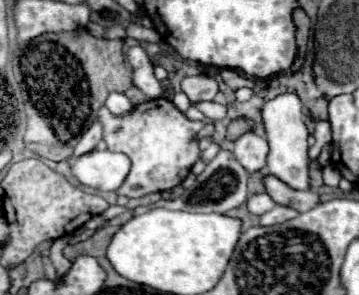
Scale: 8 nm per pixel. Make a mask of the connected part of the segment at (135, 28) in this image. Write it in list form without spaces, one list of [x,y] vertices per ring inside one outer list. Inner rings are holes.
[[[134,22],[126,28],[126,32],[128,32],[130,38],[134,38],[134,40],[138,40],[138,42],[160,42],[160,36],[158,36],[156,30],[142,28],[142,26],[134,24]]]

